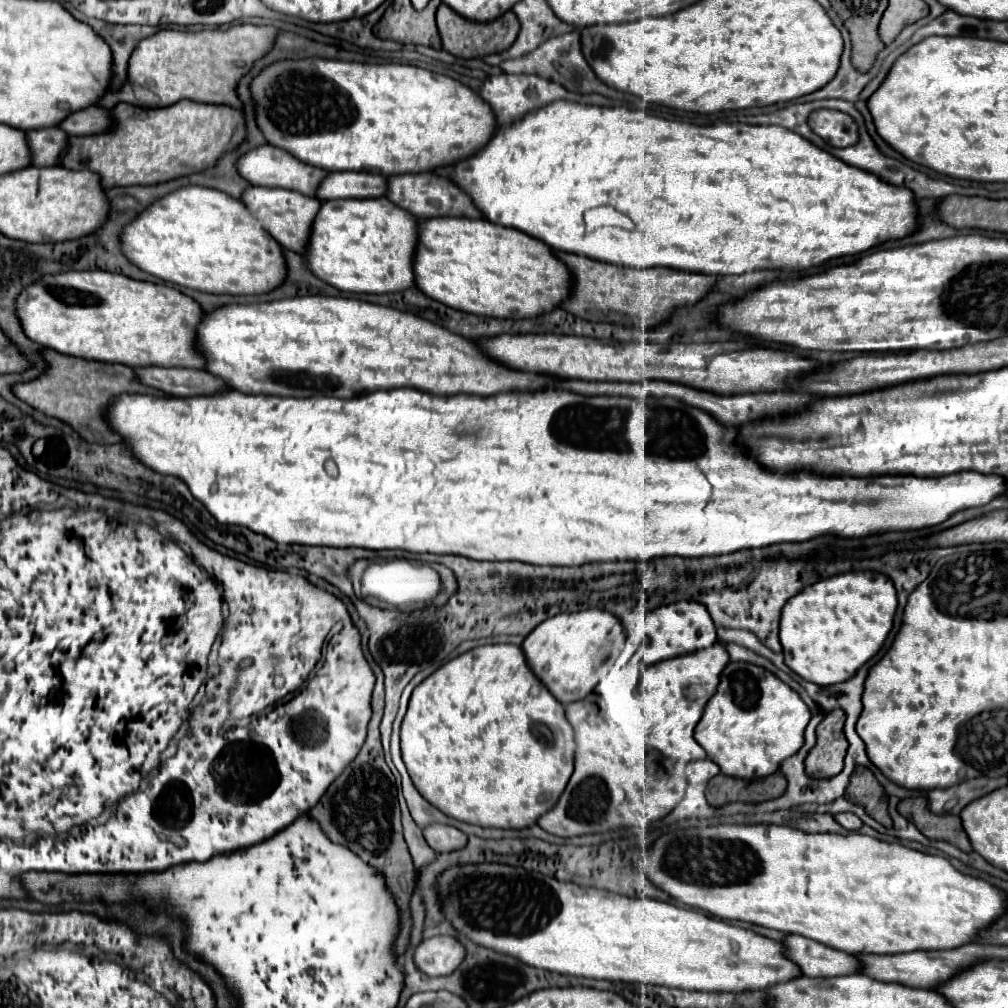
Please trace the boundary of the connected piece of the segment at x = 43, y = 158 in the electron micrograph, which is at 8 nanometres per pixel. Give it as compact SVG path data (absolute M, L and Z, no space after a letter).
M38 128L26 132L26 144L30 150L30 164L34 166L56 166L56 156L64 148L66 132L60 128Z

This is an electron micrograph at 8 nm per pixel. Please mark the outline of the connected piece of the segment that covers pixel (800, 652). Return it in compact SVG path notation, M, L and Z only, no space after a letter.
M858 570L820 580L792 596L782 608L780 642L786 666L818 686L844 682L882 648L894 614L896 588L880 572Z

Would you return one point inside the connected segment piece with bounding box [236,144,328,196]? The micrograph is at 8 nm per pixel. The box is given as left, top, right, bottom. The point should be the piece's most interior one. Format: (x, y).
(262, 166)

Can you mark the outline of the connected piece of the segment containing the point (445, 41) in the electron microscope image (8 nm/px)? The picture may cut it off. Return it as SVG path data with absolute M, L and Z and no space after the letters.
M440 4L438 12L436 12L436 22L438 22L438 32L442 38L442 50L450 52L452 56L458 58L482 58L494 52L504 52L504 48L510 48L510 44L516 40L520 24L518 18L512 10L508 10L506 14L502 14L500 18L482 24L482 22L472 22L460 14L456 14L450 6Z

